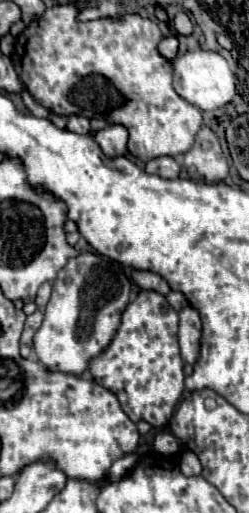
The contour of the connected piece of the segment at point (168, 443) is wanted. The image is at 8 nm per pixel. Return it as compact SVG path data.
M157 432L155 440L153 440L153 448L163 454L163 456L173 456L179 452L179 444L177 444L177 438L169 432Z

